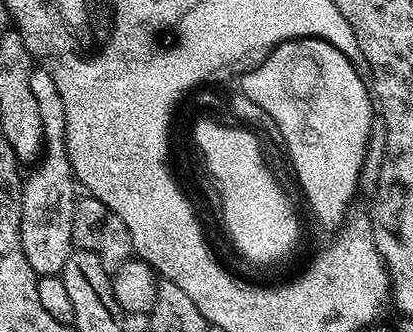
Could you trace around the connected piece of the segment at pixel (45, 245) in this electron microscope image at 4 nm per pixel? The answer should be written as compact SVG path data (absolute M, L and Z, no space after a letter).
M34 69L31 73L31 93L35 93L35 101L39 105L39 117L43 117L45 146L35 166L30 170L34 171L30 175L28 172L23 179L21 244L23 253L27 257L27 265L31 265L31 269L38 277L60 275L63 265L67 265L67 257L75 249L71 237L75 180L65 144L63 97L59 97L59 89L55 89L53 78L40 69Z

